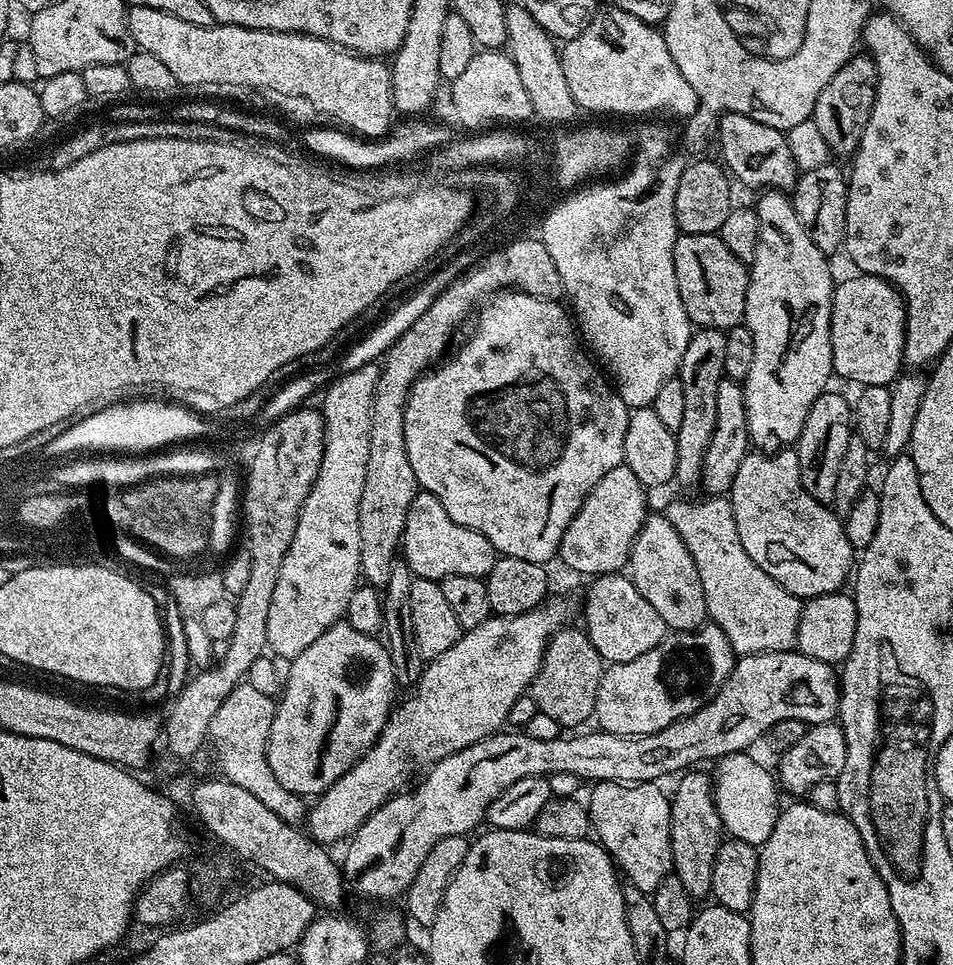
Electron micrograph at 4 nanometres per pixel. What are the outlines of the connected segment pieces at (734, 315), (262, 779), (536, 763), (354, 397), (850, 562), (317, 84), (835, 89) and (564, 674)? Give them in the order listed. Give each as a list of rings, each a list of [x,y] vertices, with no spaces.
[[[689,232],[677,235],[674,242],[674,278],[678,278],[678,294],[693,325],[727,330],[741,323],[749,271],[749,265],[734,258],[719,235]]]
[[[241,682],[218,706],[218,714],[214,714],[214,722],[210,722],[207,739],[210,748],[216,751],[216,760],[220,763],[223,779],[242,786],[242,790],[250,790],[254,798],[258,798],[265,806],[270,806],[274,814],[278,814],[288,824],[303,821],[306,816],[305,797],[294,794],[274,778],[274,770],[270,770],[268,761],[268,739],[270,726],[274,722],[277,701],[273,697],[254,690],[247,682]]]
[[[789,650],[787,652],[759,652],[753,656],[741,656],[737,659],[736,664],[732,667],[732,673],[726,678],[726,682],[716,691],[715,696],[711,700],[706,701],[701,708],[694,714],[690,714],[686,718],[674,721],[670,726],[666,726],[662,730],[658,730],[654,734],[638,734],[637,736],[623,736],[622,734],[610,734],[609,732],[601,732],[593,730],[585,736],[576,736],[580,734],[568,734],[565,740],[543,740],[540,736],[524,736],[520,730],[501,730],[495,736],[487,736],[484,740],[474,742],[474,746],[466,746],[466,750],[458,750],[454,754],[450,754],[446,758],[435,761],[427,769],[428,772],[424,776],[424,781],[417,786],[413,792],[409,790],[401,791],[386,801],[382,806],[378,806],[378,810],[374,810],[364,819],[362,826],[357,832],[352,833],[347,841],[348,849],[344,852],[344,860],[342,859],[342,871],[345,881],[349,885],[352,884],[364,896],[369,896],[372,900],[392,900],[403,897],[408,891],[410,882],[414,882],[414,874],[418,874],[418,870],[422,870],[422,862],[426,862],[426,854],[430,854],[430,850],[434,850],[434,842],[438,842],[442,838],[450,838],[451,836],[468,836],[475,833],[477,829],[485,823],[488,815],[488,807],[490,802],[494,802],[494,798],[498,798],[498,794],[502,794],[502,790],[506,790],[506,786],[514,786],[514,782],[518,782],[518,778],[530,778],[531,776],[553,776],[559,772],[566,774],[574,774],[581,782],[618,782],[619,784],[646,784],[649,782],[663,781],[663,776],[675,777],[677,774],[683,773],[685,770],[691,769],[693,766],[700,766],[703,760],[711,760],[716,762],[721,757],[734,755],[736,753],[747,753],[752,743],[756,739],[763,737],[778,722],[782,722],[786,718],[794,718],[795,720],[803,720],[805,725],[827,724],[837,719],[840,711],[840,682],[838,672],[835,667],[826,662],[818,662],[814,658],[810,658],[806,654],[802,654],[799,650]]]
[[[375,363],[361,364],[344,372],[327,385],[322,413],[325,422],[325,454],[322,455],[321,469],[317,480],[301,508],[294,530],[293,541],[282,562],[277,585],[270,603],[266,623],[267,647],[277,657],[291,658],[302,654],[310,642],[322,638],[330,626],[344,616],[357,584],[361,583],[360,551],[358,550],[358,506],[362,502],[362,486],[366,482],[366,462],[370,458],[370,426],[372,425],[372,403],[376,393],[376,379],[380,368]]]
[[[781,450],[771,454],[749,451],[738,466],[738,474],[734,474],[730,499],[738,538],[742,538],[746,554],[750,554],[750,558],[754,558],[754,562],[774,578],[774,582],[786,586],[790,594],[811,598],[839,592],[847,580],[849,583],[854,568],[854,549],[846,538],[843,519],[827,503],[816,500],[804,489],[800,481],[800,460],[795,451]]]
[[[150,6],[128,8],[128,29],[139,51],[154,54],[154,58],[159,58],[170,74],[174,74],[177,85],[184,87],[185,84],[201,97],[215,98],[221,102],[257,100],[265,104],[260,106],[279,114],[285,121],[297,120],[301,126],[331,122],[365,138],[385,137],[393,127],[392,70],[383,59],[358,56],[329,40],[319,40],[317,36],[303,36],[297,32],[267,32],[217,23],[211,28],[190,26],[190,22],[182,22],[182,18],[174,18],[174,14],[166,14]]]
[[[854,54],[844,63],[842,70],[838,70],[838,74],[834,74],[830,82],[826,82],[822,94],[818,94],[818,102],[814,102],[812,121],[814,126],[818,126],[833,157],[855,157],[856,148],[866,130],[866,122],[870,122],[870,110],[874,106],[877,86],[878,70],[871,56]]]
[[[561,627],[560,631],[555,632],[548,639],[548,649],[544,652],[542,666],[539,673],[532,682],[530,695],[536,703],[536,711],[541,717],[545,716],[548,720],[553,720],[556,724],[568,728],[564,730],[576,730],[579,724],[584,724],[587,720],[593,719],[596,711],[596,699],[598,698],[598,682],[602,682],[602,674],[606,667],[606,661],[594,650],[594,642],[590,642],[587,632],[583,627],[568,628]]]

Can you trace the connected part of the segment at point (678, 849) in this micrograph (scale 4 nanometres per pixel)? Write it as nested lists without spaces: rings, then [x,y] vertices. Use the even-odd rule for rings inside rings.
[[[688,770],[675,781],[676,793],[671,793],[672,825],[672,872],[682,882],[689,896],[699,898],[712,891],[714,862],[725,835],[723,822],[719,818],[713,796],[713,781],[704,770]],[[680,780],[680,781],[679,781]],[[721,835],[721,836],[720,836]]]

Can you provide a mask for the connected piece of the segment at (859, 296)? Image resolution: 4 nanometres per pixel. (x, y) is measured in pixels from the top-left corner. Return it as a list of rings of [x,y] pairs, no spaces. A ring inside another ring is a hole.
[[[852,274],[849,280],[844,280],[835,285],[832,289],[832,309],[830,310],[830,346],[832,347],[832,370],[837,377],[844,380],[853,380],[856,386],[869,388],[870,386],[888,386],[897,376],[901,375],[904,364],[904,327],[906,326],[905,302],[900,296],[900,292],[888,280],[883,280],[877,276],[867,274]]]

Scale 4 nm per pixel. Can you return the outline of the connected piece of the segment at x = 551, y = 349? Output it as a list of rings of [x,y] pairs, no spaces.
[[[501,290],[495,293],[479,312],[475,317],[476,333],[457,350],[456,357],[453,360],[445,359],[439,367],[425,372],[412,385],[408,393],[408,405],[404,408],[406,458],[410,458],[410,467],[414,470],[417,485],[423,491],[434,494],[434,498],[442,502],[446,514],[450,514],[454,522],[478,530],[478,534],[486,537],[500,556],[526,558],[526,562],[547,565],[548,560],[557,559],[562,534],[566,532],[566,526],[570,524],[574,514],[578,514],[590,490],[594,490],[602,474],[610,474],[614,466],[624,462],[624,442],[630,410],[622,402],[615,387],[606,379],[597,361],[586,351],[569,309],[560,300],[547,300],[519,290]]]

